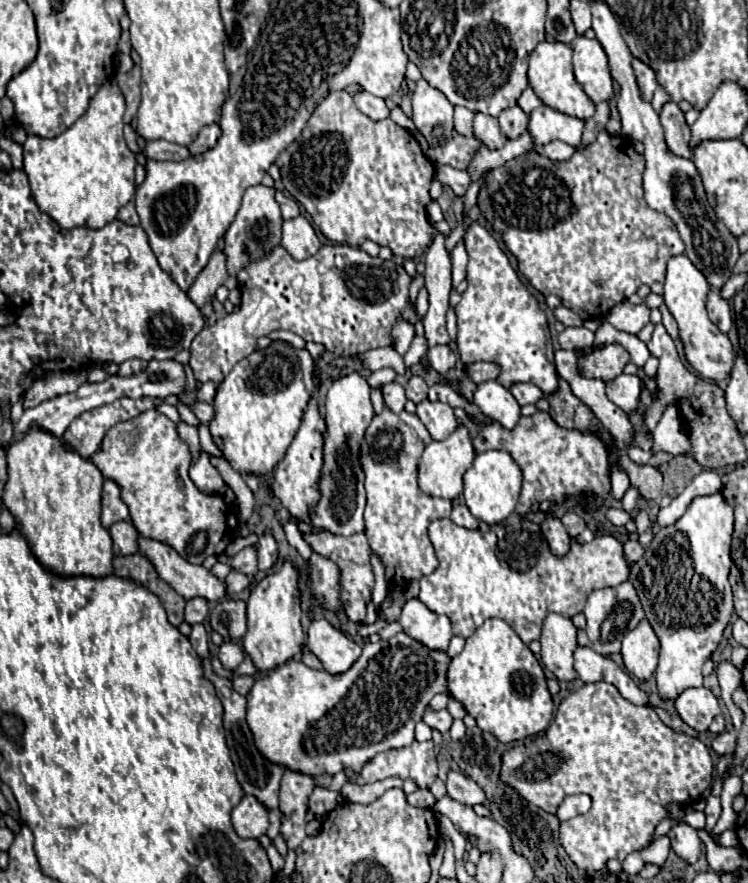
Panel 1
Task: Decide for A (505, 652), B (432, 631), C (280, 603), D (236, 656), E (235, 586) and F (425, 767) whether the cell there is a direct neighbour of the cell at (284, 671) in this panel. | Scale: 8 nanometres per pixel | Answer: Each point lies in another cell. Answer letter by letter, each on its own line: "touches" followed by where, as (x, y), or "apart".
A: touches (446, 676)
B: touches (423, 642)
C: touches (280, 665)
D: apart
E: apart
F: touches (380, 753)

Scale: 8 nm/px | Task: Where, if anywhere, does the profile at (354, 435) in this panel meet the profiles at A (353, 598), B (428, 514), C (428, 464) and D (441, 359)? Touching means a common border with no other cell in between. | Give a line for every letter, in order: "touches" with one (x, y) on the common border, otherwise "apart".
A: touches (342, 535)
B: touches (363, 474)
C: apart
D: apart

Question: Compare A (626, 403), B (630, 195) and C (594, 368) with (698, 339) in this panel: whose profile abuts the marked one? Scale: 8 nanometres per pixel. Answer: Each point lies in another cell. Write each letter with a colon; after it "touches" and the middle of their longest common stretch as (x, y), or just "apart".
A: apart
B: touches (667, 262)
C: apart

